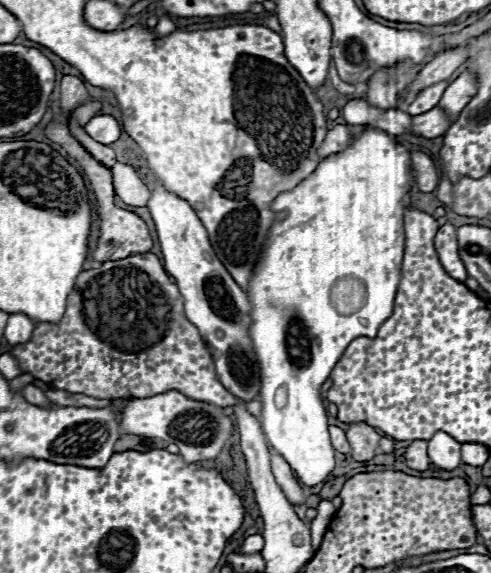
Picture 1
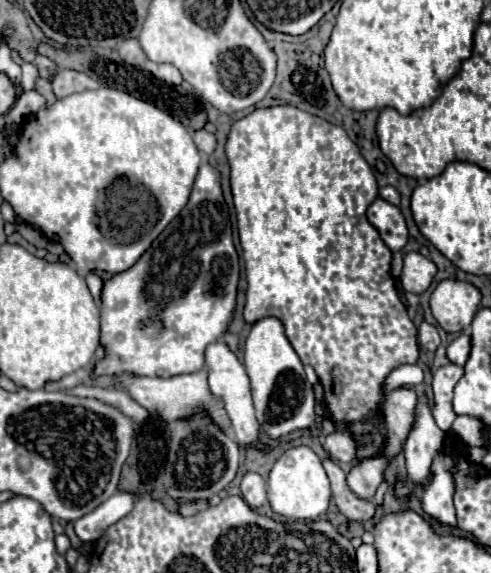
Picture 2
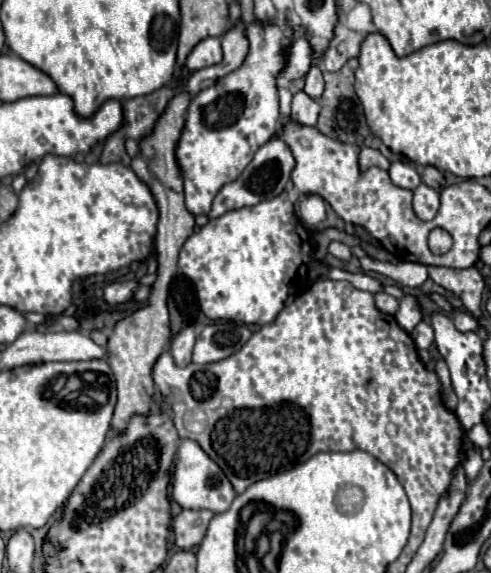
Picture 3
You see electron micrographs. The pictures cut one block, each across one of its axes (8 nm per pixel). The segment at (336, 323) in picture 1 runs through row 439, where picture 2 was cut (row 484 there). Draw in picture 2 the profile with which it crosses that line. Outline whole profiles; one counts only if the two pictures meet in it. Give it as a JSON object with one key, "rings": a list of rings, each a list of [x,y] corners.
{"rings":[[[308,446],[288,448],[276,460],[268,476],[268,502],[276,514],[292,522],[314,522],[326,514],[330,504],[330,482],[320,458]]]}

